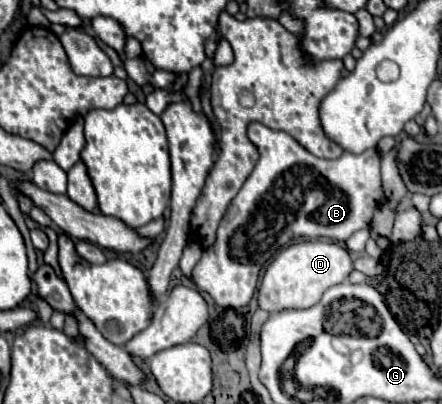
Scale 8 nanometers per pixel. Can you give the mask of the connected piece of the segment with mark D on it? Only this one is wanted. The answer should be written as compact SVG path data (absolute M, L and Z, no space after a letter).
M299 241L280 249L267 263L257 293L259 307L277 313L285 309L307 309L313 307L325 289L343 283L351 273L351 259L347 249L339 247L333 241Z

